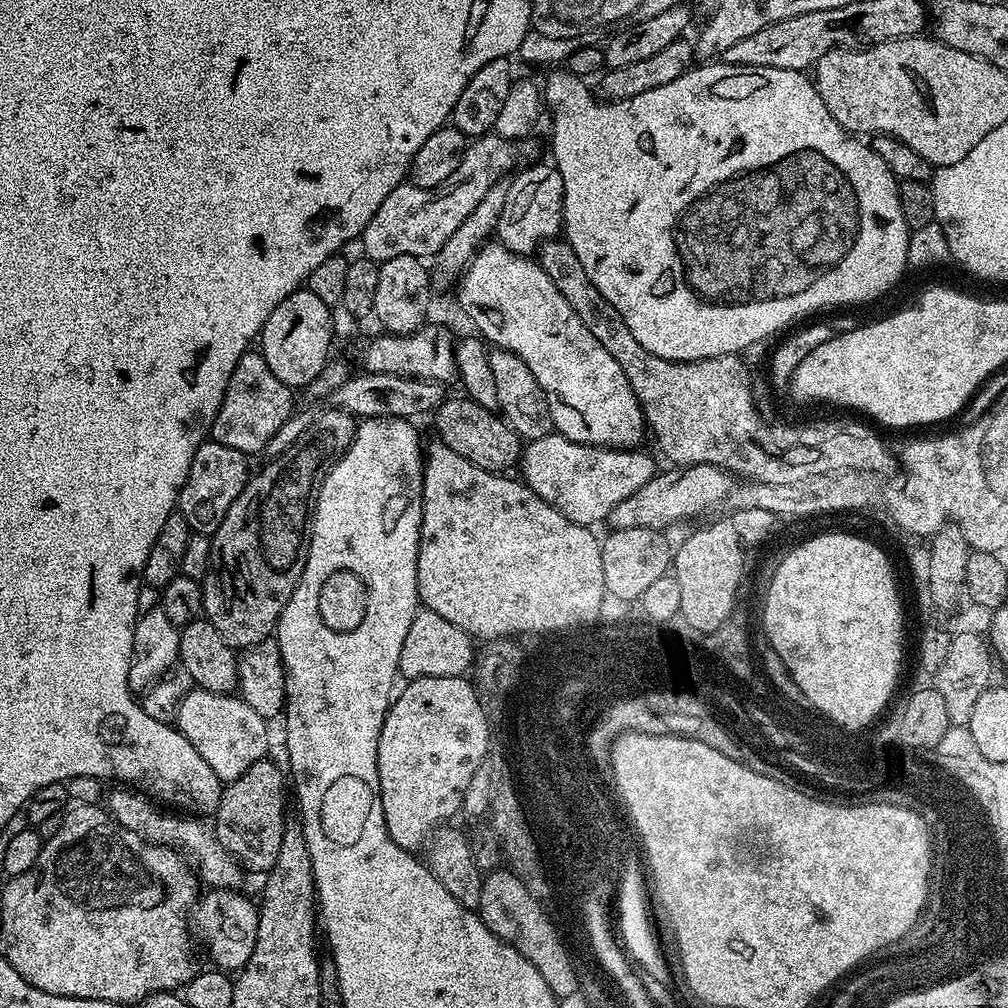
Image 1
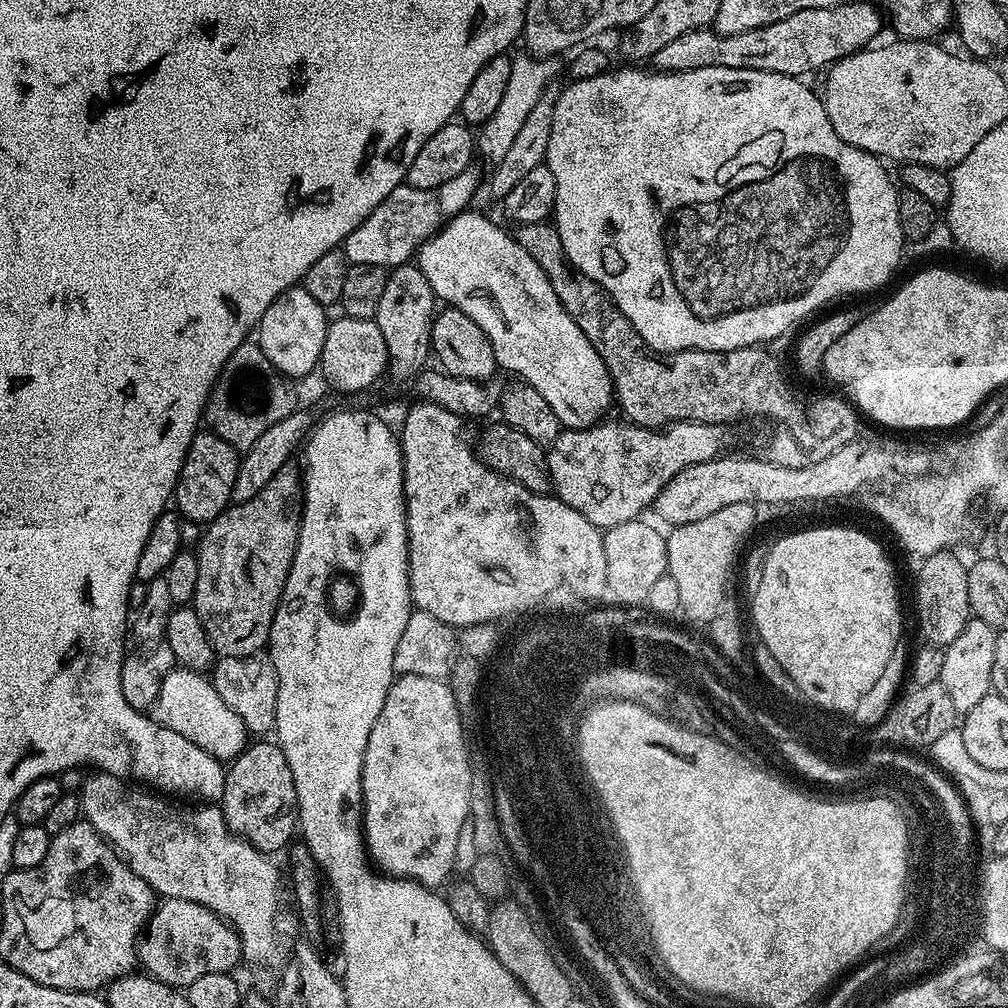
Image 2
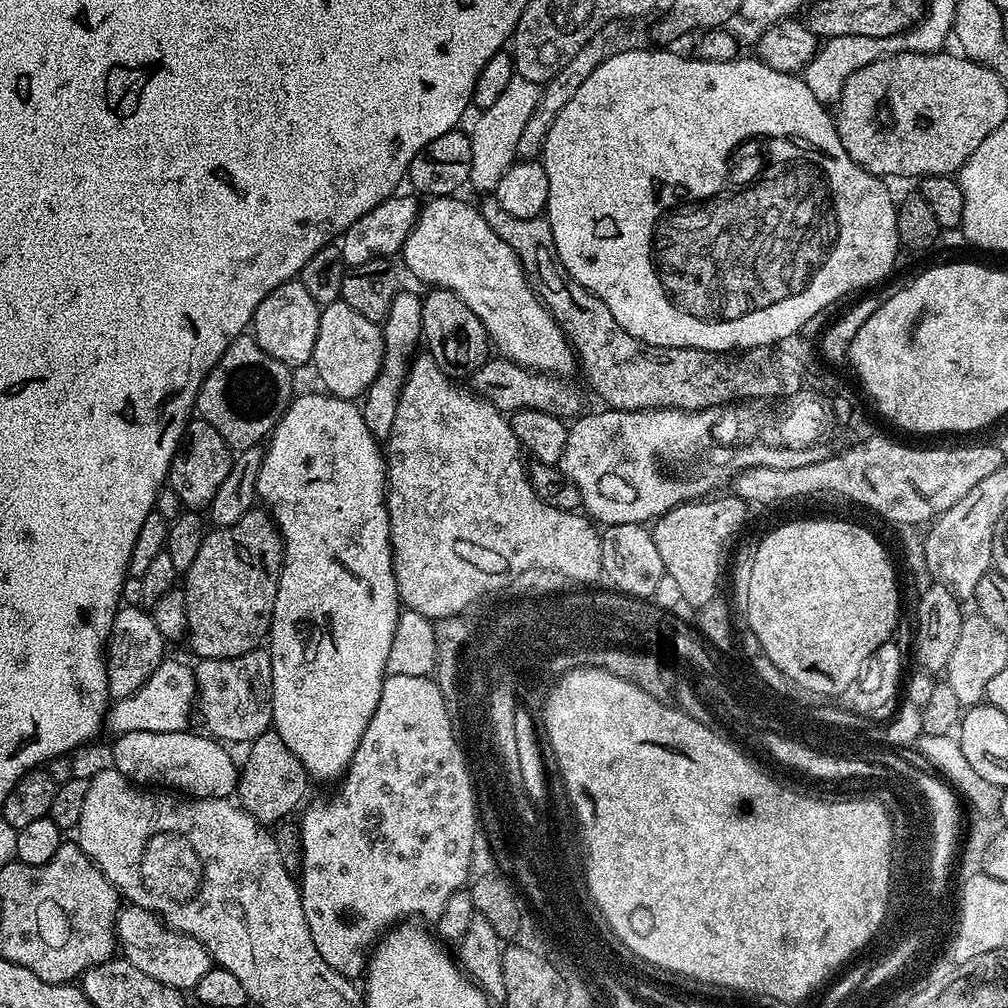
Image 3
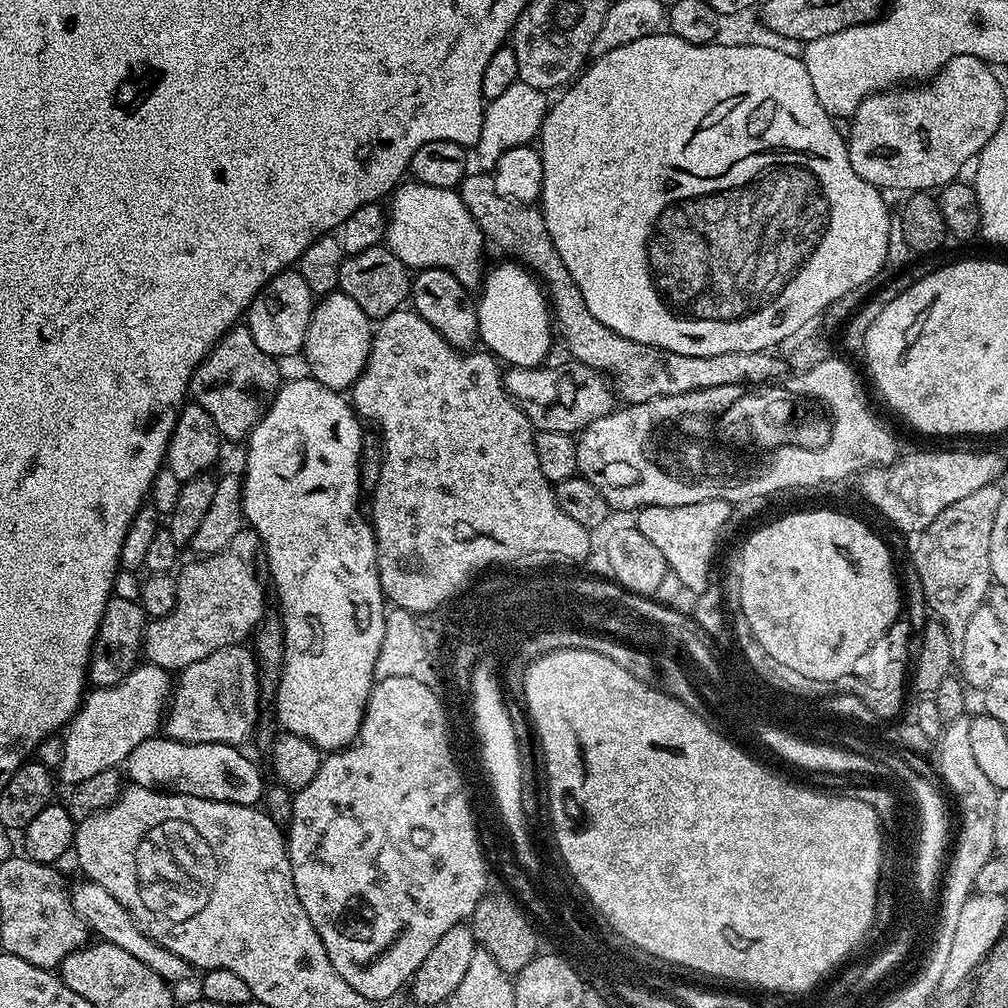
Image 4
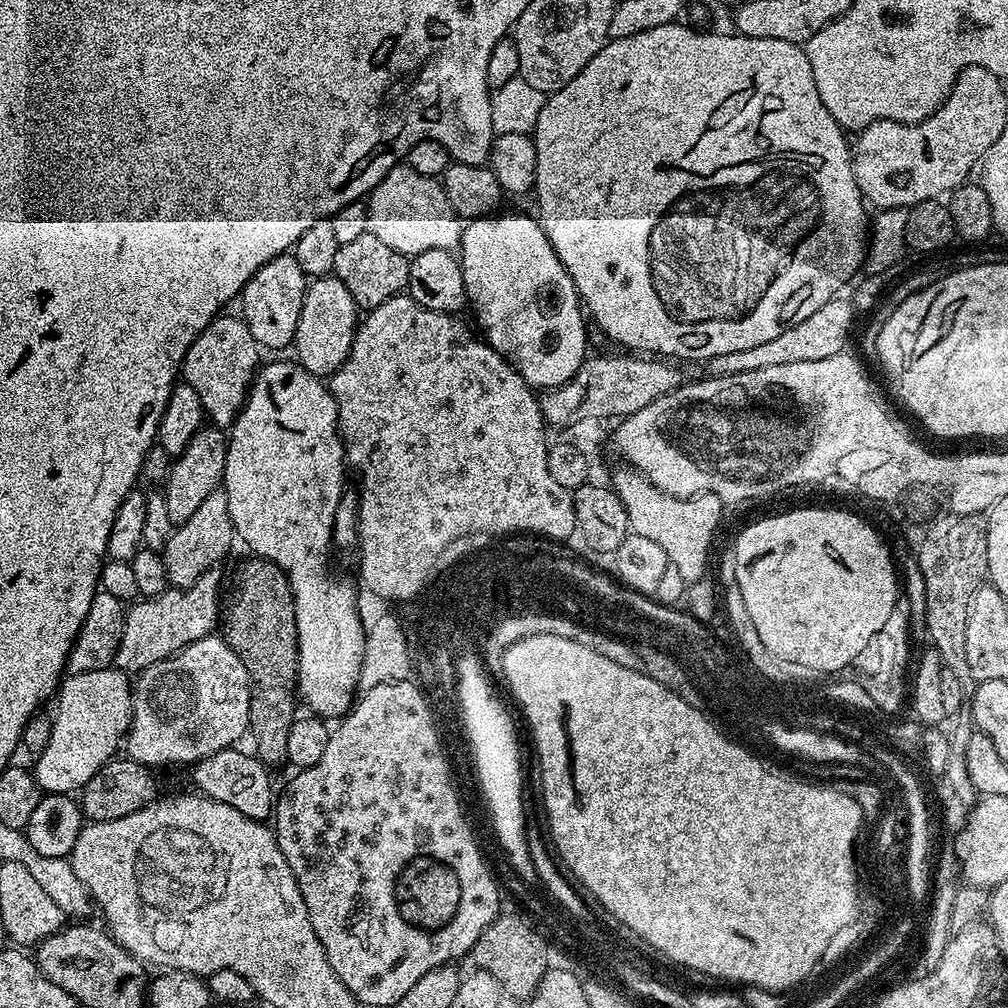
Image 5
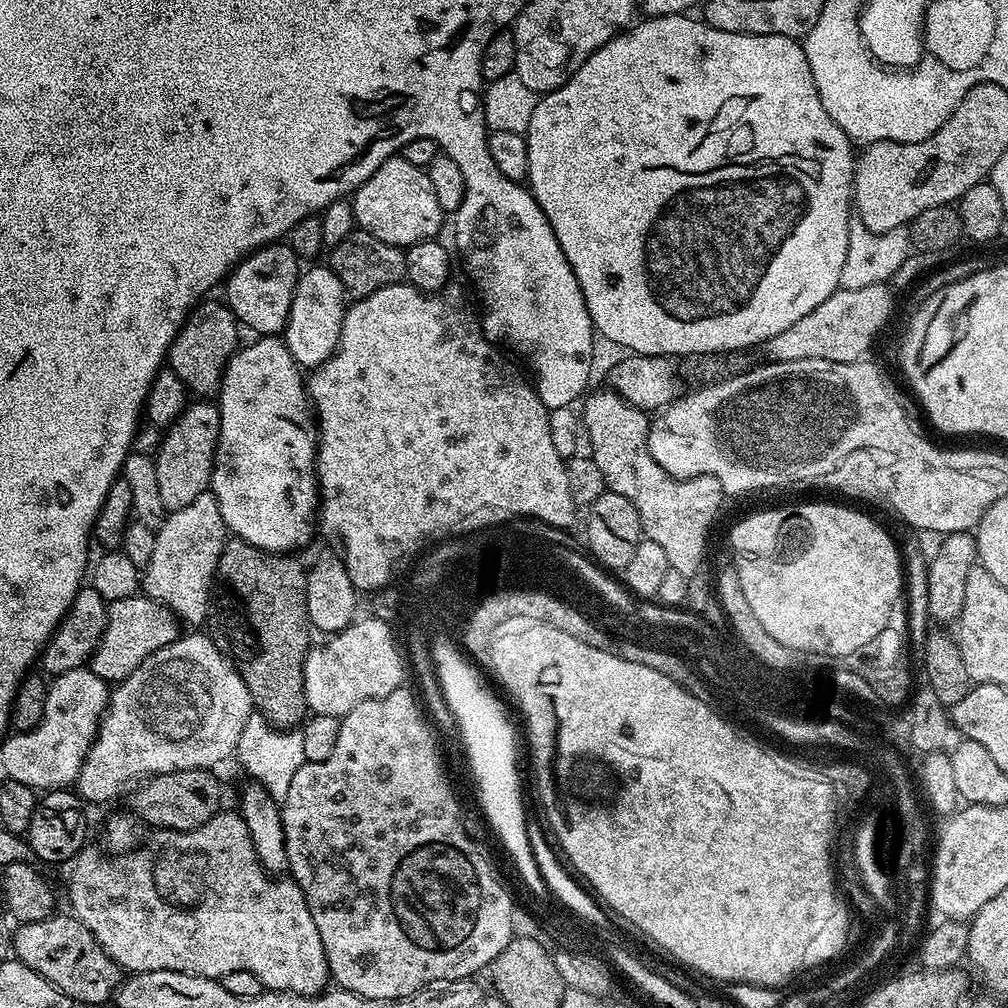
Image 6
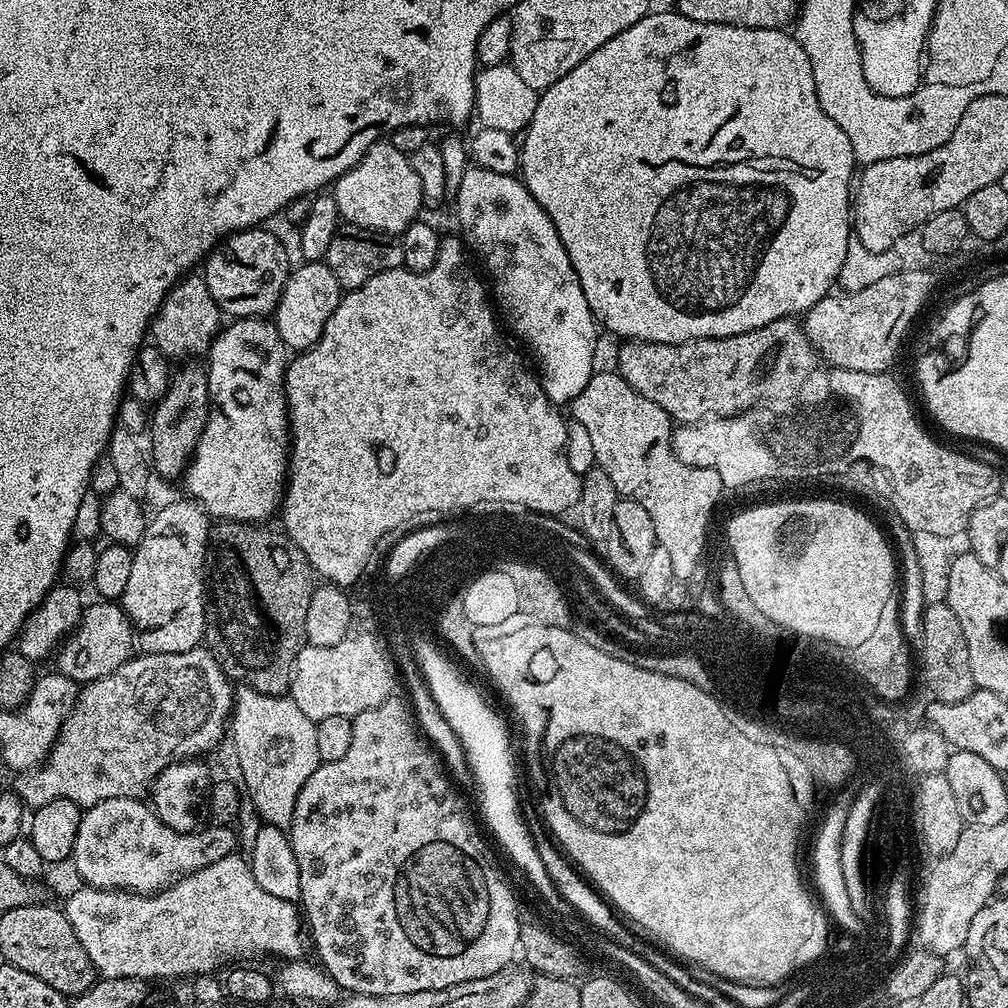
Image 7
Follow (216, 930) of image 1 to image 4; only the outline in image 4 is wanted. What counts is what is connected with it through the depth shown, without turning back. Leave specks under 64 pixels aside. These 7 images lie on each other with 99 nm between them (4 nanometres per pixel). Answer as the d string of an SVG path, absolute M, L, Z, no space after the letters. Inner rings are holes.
M84 878L81 881L81 884L71 885L70 895L74 910L82 918L89 933L96 935L97 932L100 935L97 937L105 944L122 946L122 950L126 950L126 954L134 954L134 958L138 958L138 962L146 962L146 966L150 966L150 970L154 970L154 974L158 974L163 980L177 982L176 980L187 978L188 972L190 973L189 964L182 958L178 958L178 954L170 954L170 950L155 944L137 926L134 918L118 902L118 898L114 898L114 894L109 894L103 886L98 886L98 882L93 880Z

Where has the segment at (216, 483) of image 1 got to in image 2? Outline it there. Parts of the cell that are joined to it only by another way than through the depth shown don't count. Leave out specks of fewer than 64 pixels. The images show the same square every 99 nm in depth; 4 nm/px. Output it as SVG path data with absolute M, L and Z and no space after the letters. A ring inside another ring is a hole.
M210 430L197 431L190 450L182 462L180 477L176 479L174 504L179 515L195 524L207 526L226 511L232 504L234 478L238 478L240 456L237 449Z

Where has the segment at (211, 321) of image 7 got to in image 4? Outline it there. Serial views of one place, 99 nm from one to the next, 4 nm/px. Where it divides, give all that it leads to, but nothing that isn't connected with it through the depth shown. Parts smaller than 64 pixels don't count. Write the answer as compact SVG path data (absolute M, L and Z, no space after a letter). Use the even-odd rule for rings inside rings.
M233 326L221 336L216 347L194 370L190 396L195 404L202 406L225 441L243 441L263 416L280 390L282 377L273 357L258 350L258 342L246 326Z

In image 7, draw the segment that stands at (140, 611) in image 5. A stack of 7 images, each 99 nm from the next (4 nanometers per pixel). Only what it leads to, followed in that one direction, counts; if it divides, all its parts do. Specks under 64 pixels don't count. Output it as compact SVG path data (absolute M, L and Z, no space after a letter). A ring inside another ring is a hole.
M100 600L95 603L89 603L85 607L79 624L76 625L71 636L60 645L54 656L55 671L75 680L80 686L92 680L100 680L103 676L112 676L114 670L118 670L134 656L136 632L133 629L132 620L124 612L123 607L110 600Z

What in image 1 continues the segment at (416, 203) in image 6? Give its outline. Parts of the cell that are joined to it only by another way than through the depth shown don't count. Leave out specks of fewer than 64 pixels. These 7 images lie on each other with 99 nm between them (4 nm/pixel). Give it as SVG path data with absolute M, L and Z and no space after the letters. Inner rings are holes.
M488 242L472 257L459 280L460 308L472 319L473 326L477 328L473 329L489 345L513 352L526 362L526 366L530 366L530 374L538 378L538 386L542 386L546 394L555 431L579 444L593 444L599 448L632 450L639 445L636 443L646 436L644 415L638 398L634 398L634 390L630 390L626 374L622 374L622 366L618 366L618 362L606 354L602 342L598 342L598 338L582 326L582 318L570 310L570 302L558 294L558 286L550 282L539 262L510 251L502 243Z

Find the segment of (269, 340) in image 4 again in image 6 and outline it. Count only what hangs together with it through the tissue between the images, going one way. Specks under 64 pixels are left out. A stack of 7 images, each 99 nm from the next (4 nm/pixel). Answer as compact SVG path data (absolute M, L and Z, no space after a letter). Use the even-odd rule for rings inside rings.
M288 242L266 244L244 257L228 273L226 283L223 285L223 288L225 287L223 299L245 329L253 328L260 336L283 333L284 327L288 324L290 302L294 298L294 290L301 271L301 261Z

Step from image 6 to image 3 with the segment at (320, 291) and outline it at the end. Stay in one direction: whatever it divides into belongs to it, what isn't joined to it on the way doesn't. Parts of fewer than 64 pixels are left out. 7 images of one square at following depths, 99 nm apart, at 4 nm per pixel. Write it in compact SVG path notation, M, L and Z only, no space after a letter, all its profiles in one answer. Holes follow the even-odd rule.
M342 299L321 307L318 338L314 342L310 364L311 367L316 367L313 368L314 375L323 379L325 393L351 401L363 397L380 373L383 357L384 337L381 325L370 322L370 318L362 318L358 310L346 306Z

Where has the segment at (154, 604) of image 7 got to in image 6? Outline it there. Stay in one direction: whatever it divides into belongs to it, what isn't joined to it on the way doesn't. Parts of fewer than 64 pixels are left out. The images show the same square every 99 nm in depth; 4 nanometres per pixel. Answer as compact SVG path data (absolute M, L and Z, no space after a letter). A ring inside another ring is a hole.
M211 490L203 492L190 506L168 512L155 534L154 554L150 554L150 562L142 570L143 595L166 605L185 625L203 625L208 618L216 567L226 543L224 519L216 495Z

